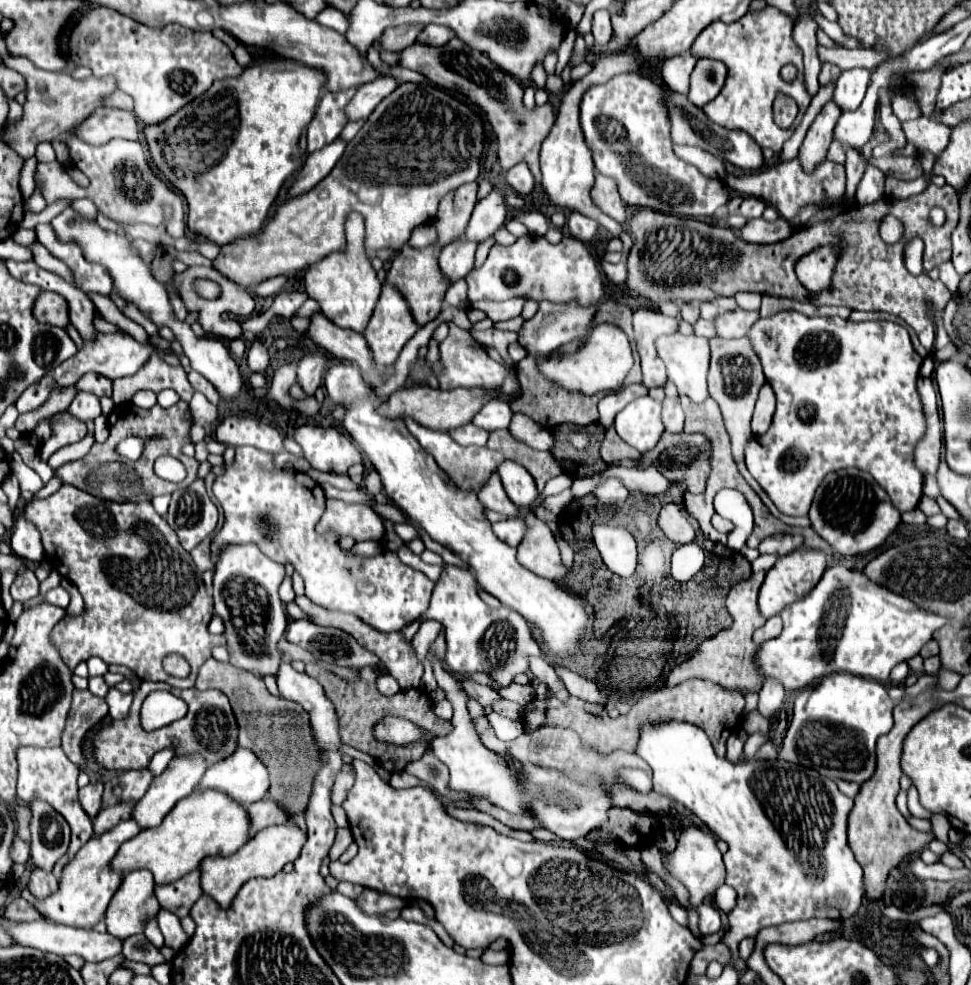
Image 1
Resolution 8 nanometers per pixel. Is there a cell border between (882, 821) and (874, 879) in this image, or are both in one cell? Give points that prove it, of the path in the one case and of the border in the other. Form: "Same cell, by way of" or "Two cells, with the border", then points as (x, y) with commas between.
Same cell, by way of (880, 850)

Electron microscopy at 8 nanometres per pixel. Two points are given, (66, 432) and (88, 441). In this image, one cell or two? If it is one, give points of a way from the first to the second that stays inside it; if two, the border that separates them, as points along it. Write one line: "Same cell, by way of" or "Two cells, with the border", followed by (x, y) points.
Two cells, with the border (47, 462), (51, 457), (51, 454), (54, 454), (56, 451), (59, 451), (62, 447), (74, 443), (79, 443), (88, 434), (88, 432)

